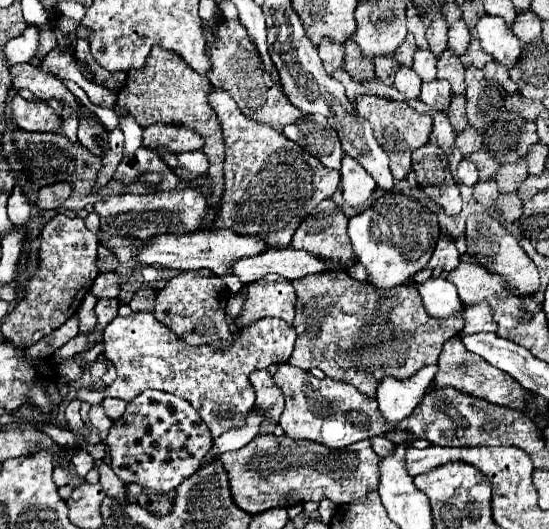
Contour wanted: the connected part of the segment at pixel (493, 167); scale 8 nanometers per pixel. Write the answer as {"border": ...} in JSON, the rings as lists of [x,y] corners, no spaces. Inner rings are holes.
{"border":[[[479,150],[479,152],[471,154],[469,158],[471,158],[471,162],[479,168],[479,178],[481,178],[481,182],[487,182],[489,178],[493,178],[493,176],[497,174],[497,170],[499,170],[499,164],[497,164],[485,150]]]}

